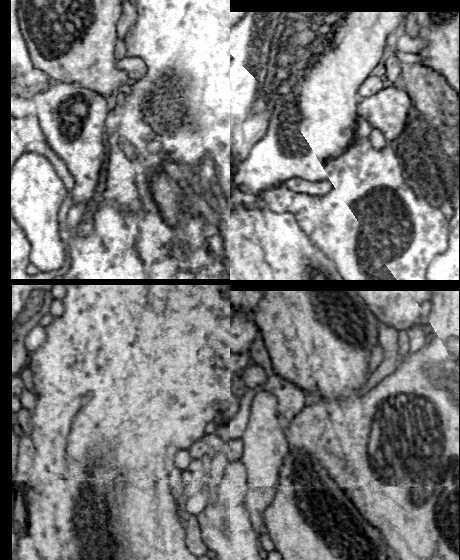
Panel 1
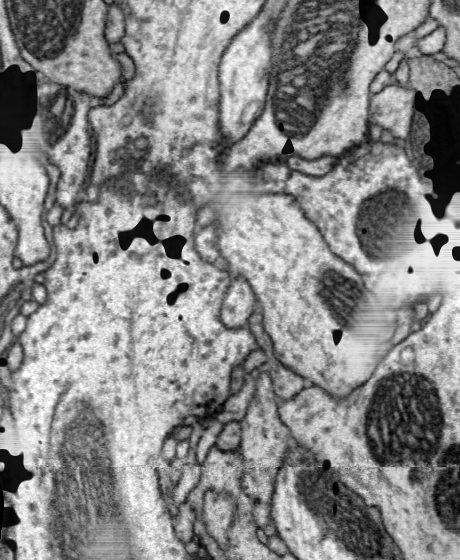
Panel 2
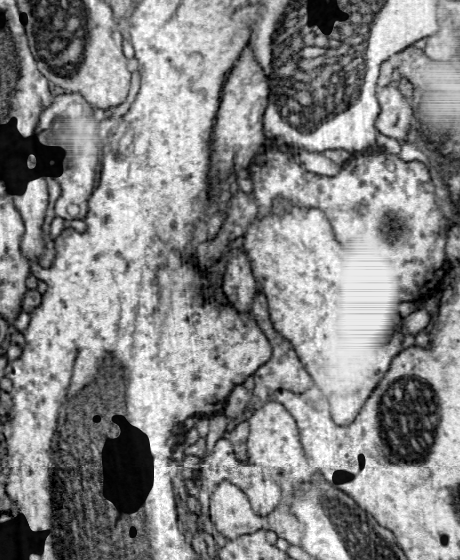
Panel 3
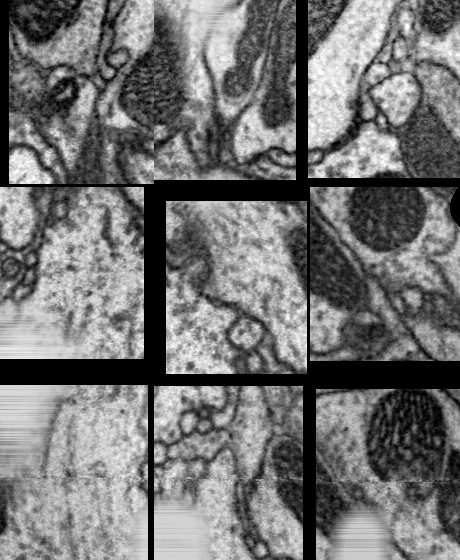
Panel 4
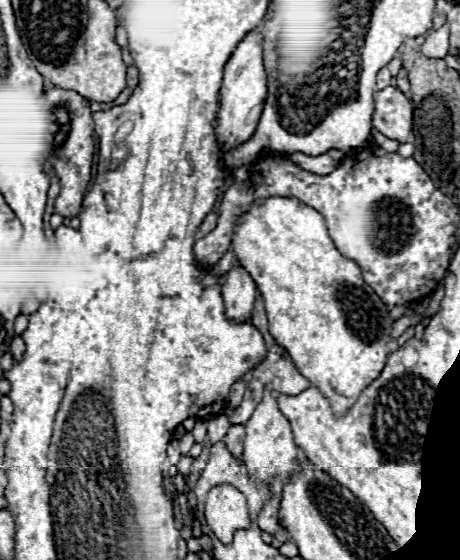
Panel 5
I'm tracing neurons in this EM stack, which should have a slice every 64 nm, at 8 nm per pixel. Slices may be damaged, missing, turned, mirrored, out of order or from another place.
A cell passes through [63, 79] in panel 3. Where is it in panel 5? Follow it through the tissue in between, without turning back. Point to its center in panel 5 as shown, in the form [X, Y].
[68, 32]

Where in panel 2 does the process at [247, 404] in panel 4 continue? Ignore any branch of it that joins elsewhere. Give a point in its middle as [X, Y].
[263, 438]

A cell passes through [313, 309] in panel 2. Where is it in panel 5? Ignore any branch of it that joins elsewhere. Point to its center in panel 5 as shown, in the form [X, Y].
[333, 326]

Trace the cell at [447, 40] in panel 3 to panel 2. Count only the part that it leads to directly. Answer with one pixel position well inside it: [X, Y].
[434, 43]

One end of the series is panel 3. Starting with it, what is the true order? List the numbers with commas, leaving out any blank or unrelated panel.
3, 5, 2, 1, 4

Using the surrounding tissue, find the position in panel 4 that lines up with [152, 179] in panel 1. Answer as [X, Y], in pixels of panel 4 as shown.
[143, 169]

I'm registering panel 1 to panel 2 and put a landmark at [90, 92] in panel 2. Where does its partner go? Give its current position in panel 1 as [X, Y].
[107, 99]

